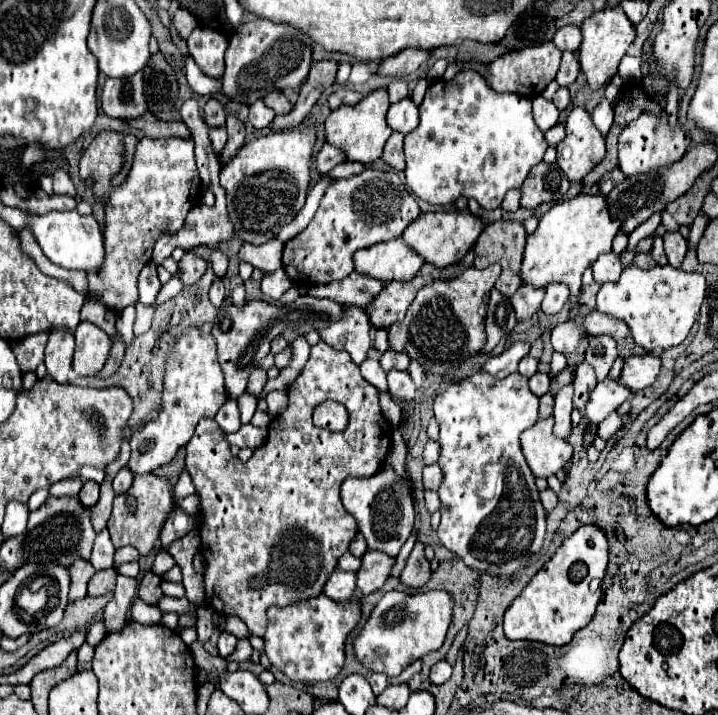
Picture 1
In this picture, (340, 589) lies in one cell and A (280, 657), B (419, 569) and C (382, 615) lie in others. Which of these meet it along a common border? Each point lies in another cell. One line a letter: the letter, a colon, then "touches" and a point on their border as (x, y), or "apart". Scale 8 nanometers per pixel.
A: touches (338, 600)
B: apart
C: apart

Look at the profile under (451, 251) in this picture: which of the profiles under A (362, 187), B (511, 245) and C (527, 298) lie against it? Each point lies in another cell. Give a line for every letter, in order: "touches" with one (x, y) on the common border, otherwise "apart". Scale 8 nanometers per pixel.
A: touches (410, 222)
B: touches (479, 236)
C: apart

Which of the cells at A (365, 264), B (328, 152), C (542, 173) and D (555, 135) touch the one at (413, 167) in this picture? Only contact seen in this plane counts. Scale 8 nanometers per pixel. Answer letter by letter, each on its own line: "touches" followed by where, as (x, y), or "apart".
A: apart
B: apart
C: touches (529, 172)
D: touches (545, 139)

